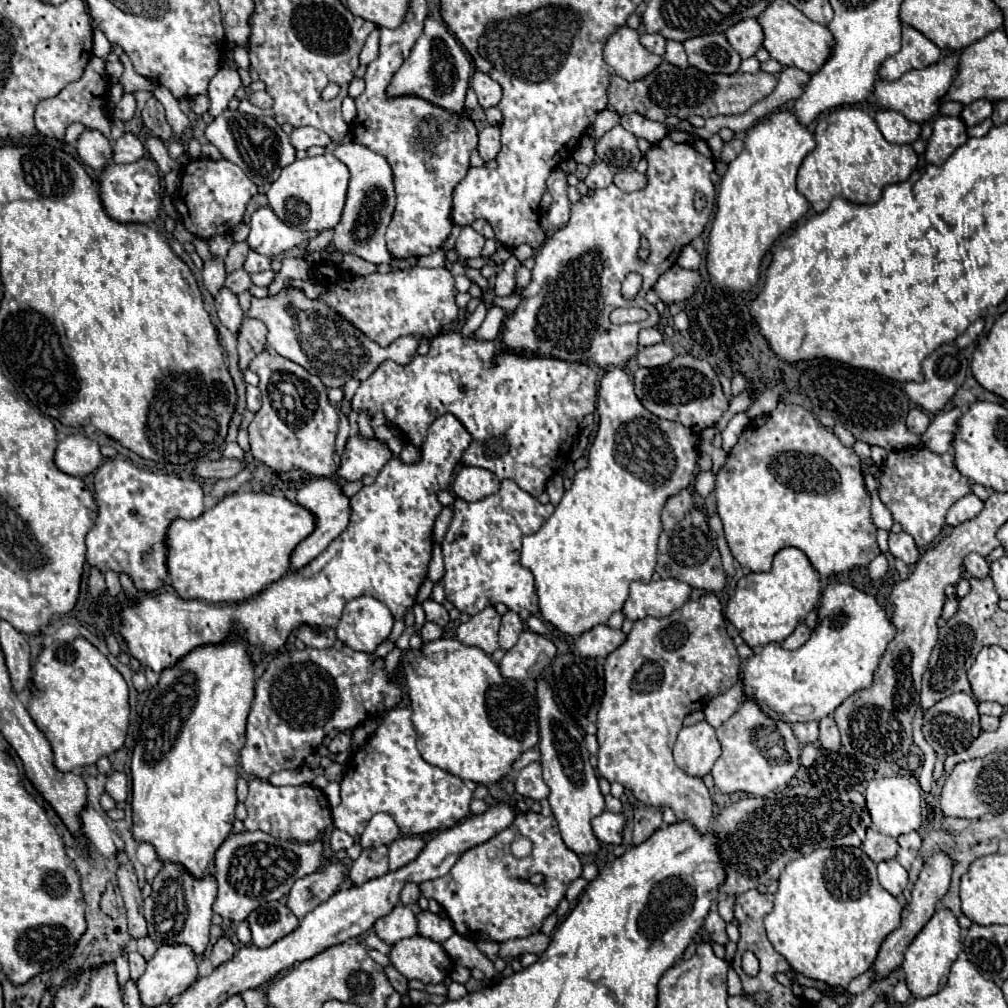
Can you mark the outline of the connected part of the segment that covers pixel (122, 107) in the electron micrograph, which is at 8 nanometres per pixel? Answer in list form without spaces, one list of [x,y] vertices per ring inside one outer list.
[[[123,94],[123,98],[119,100],[119,104],[115,106],[115,118],[127,122],[133,118],[135,114],[135,106],[137,106],[137,100],[135,100],[135,94]]]

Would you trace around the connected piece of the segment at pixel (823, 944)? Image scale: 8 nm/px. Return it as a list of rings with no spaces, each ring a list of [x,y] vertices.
[[[823,848],[801,856],[781,872],[775,908],[765,916],[765,928],[773,948],[807,978],[823,980],[833,988],[847,988],[849,982],[867,972],[877,958],[881,942],[901,922],[901,904],[877,880],[875,862],[861,848]]]

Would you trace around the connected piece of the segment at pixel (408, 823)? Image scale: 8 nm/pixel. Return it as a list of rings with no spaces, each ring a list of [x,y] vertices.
[[[397,706],[383,716],[383,724],[375,734],[349,758],[347,774],[339,782],[341,804],[331,808],[333,824],[339,830],[353,834],[353,838],[359,840],[375,812],[393,814],[401,832],[411,836],[431,830],[447,830],[471,816],[469,804],[479,784],[461,780],[447,770],[427,764],[421,758],[415,740],[417,734],[409,708]]]

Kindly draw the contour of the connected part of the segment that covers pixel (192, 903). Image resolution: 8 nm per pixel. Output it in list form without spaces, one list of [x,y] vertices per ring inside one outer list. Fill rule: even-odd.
[[[165,862],[163,868],[153,878],[153,892],[145,898],[145,920],[149,922],[149,938],[157,944],[187,944],[193,952],[201,954],[209,944],[211,926],[211,904],[217,896],[215,870],[211,868],[205,876],[191,876],[181,864]]]

